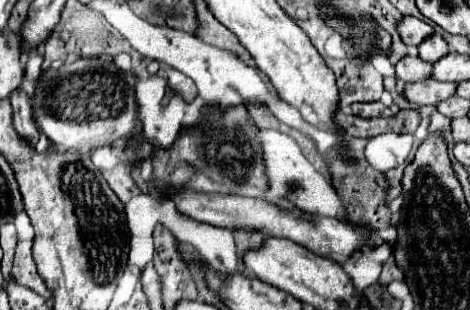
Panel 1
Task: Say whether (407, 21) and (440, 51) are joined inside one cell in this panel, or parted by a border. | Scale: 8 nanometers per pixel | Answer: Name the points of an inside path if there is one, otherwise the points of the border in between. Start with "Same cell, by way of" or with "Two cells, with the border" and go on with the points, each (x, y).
Two cells, with the border (415, 51), (417, 47), (424, 40), (426, 40), (426, 38), (429, 38), (433, 33), (435, 33)

